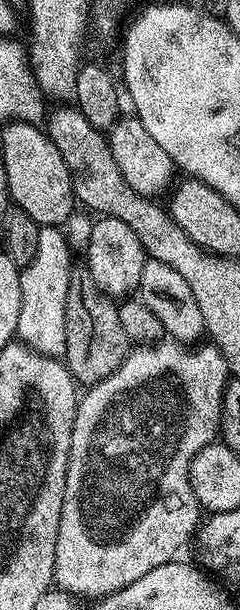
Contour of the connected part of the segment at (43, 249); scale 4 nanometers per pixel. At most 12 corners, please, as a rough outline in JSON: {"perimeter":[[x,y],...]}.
{"perimeter":[[39,226],[20,271],[17,338],[65,353],[72,248],[61,226]]}

